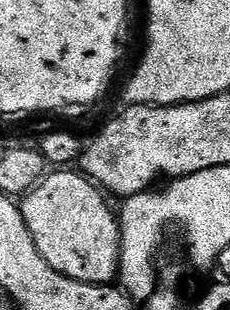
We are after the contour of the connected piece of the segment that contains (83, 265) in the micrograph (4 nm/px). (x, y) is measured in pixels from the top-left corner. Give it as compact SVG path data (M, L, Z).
M59 168L54 172L48 173L47 177L44 178L35 189L30 190L30 192L22 199L21 209L23 212L23 219L29 228L29 232L33 236L33 240L37 244L37 252L45 261L47 261L49 268L53 268L61 276L72 278L78 282L88 282L91 286L106 286L114 283L119 277L119 236L121 233L119 219L116 211L114 209L110 210L110 208L107 207L107 202L103 199L103 197L105 197L104 191L96 186L90 178L79 172L74 174L75 172L76 171L71 168Z

